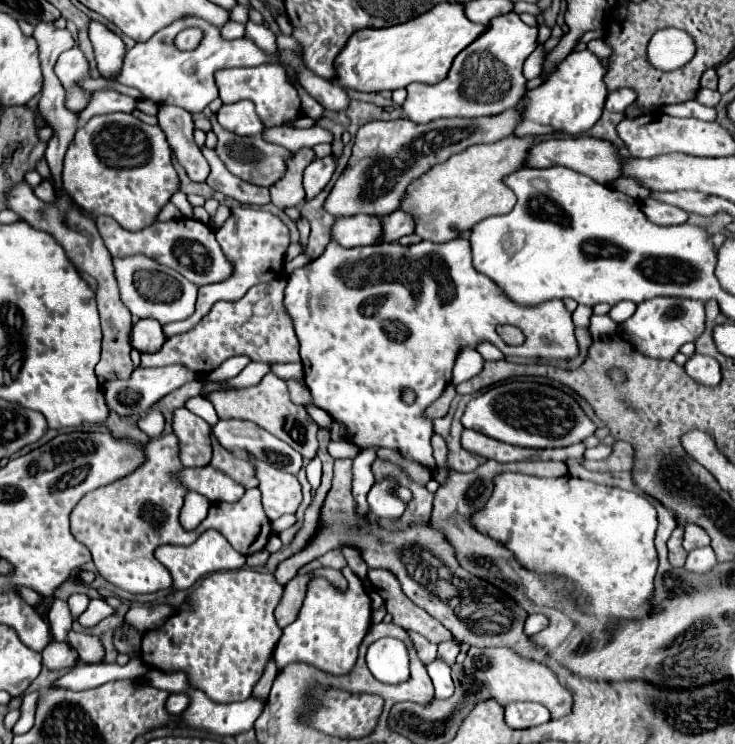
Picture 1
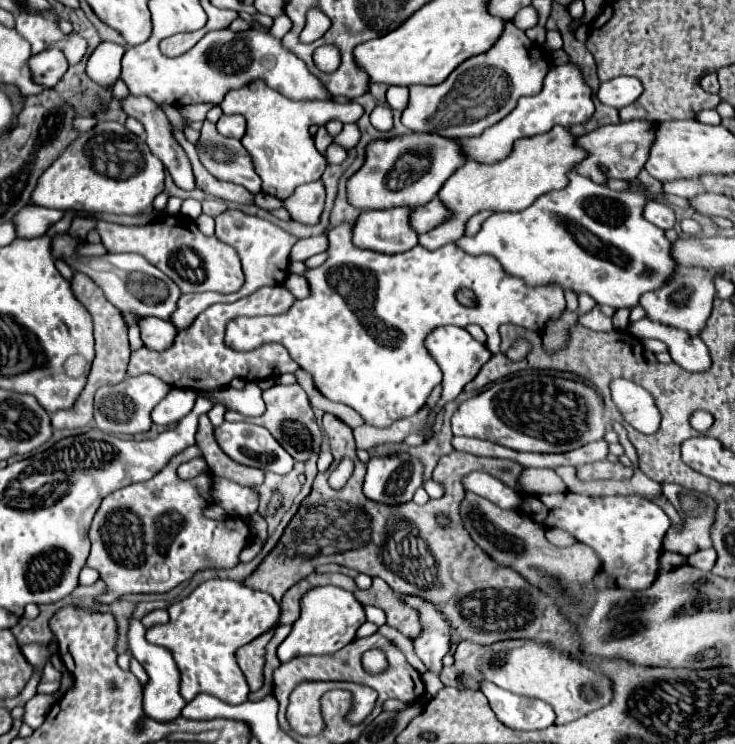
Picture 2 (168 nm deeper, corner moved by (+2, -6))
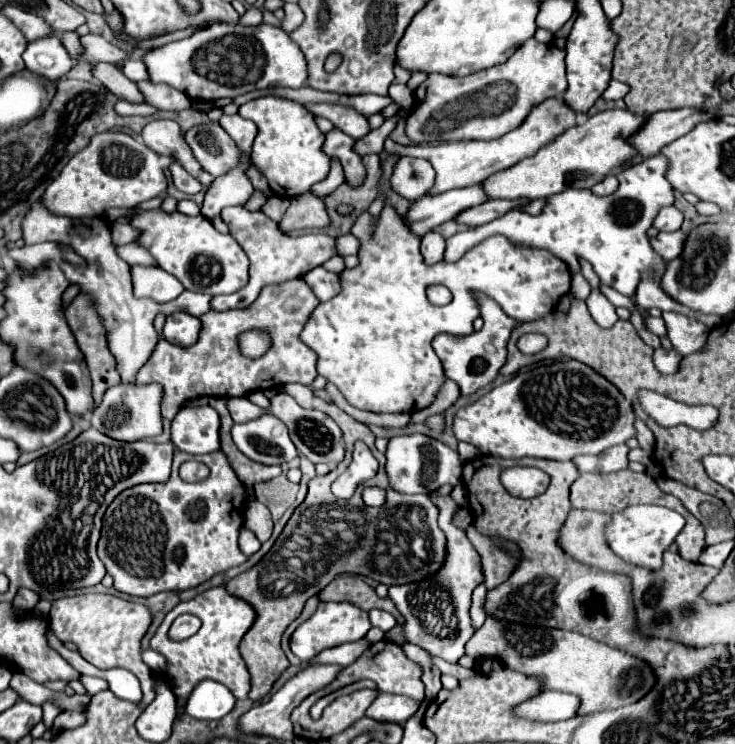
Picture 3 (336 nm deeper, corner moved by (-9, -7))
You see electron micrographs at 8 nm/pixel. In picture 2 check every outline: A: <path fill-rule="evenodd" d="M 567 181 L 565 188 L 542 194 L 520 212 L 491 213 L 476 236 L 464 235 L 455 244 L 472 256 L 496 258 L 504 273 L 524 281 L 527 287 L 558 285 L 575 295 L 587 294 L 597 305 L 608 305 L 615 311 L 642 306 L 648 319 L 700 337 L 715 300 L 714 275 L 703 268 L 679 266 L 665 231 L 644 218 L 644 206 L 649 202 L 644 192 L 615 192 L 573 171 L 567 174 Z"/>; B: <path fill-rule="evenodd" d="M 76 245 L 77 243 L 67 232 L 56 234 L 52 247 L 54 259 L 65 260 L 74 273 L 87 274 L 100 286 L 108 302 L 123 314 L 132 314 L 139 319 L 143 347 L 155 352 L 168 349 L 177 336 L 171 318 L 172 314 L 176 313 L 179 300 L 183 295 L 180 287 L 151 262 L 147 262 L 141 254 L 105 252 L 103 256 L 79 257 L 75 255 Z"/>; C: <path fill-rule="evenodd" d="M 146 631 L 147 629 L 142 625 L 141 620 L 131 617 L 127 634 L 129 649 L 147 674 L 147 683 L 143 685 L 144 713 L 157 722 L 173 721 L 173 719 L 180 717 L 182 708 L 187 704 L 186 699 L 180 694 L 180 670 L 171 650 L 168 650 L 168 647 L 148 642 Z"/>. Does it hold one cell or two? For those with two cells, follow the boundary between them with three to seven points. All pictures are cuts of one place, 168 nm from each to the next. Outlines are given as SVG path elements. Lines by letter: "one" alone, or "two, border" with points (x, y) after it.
A: two, border (680, 266), (665, 285), (645, 292), (639, 298), (639, 305)
B: two, border (139, 320), (144, 317), (155, 316), (170, 321)
C: one

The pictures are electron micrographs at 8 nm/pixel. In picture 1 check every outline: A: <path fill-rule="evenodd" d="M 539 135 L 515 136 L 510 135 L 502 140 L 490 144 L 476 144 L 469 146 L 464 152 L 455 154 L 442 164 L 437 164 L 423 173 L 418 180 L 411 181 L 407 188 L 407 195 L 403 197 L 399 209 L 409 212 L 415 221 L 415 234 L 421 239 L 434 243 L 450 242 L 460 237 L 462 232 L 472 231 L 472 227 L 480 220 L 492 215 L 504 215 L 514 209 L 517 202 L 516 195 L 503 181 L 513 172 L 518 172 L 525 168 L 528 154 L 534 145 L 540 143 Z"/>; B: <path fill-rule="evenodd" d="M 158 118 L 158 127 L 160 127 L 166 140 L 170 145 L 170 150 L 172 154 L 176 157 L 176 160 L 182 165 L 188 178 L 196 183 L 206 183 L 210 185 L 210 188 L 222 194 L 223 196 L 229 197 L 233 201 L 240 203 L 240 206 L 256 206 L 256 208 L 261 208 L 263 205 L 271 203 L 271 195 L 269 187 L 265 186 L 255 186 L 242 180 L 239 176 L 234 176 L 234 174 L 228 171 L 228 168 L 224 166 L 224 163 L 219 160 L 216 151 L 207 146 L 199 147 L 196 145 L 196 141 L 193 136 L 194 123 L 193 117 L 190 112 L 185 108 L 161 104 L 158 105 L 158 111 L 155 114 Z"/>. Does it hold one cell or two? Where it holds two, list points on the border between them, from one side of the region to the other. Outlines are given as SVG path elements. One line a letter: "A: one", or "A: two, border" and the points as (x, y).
A: one
B: two, border (201, 147), (201, 153), (209, 166), (205, 182)

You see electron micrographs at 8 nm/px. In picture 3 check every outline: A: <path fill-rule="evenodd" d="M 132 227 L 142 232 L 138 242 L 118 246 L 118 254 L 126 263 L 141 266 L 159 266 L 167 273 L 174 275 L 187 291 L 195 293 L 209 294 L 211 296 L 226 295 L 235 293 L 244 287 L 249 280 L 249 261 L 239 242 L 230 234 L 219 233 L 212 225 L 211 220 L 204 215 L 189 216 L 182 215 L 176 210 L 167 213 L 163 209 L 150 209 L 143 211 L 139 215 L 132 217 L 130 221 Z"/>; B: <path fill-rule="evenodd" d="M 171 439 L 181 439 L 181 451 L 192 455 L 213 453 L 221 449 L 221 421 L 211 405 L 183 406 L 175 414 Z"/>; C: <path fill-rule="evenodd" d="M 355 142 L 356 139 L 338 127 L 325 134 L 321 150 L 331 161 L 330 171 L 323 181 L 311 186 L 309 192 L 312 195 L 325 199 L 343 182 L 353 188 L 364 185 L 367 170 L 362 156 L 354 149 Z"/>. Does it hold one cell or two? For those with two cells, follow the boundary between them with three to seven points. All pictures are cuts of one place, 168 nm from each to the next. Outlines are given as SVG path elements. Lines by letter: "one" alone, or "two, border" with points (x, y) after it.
A: two, border (137, 243), (150, 253), (158, 265)
B: one
C: two, border (331, 161), (334, 159), (339, 164), (344, 181)

